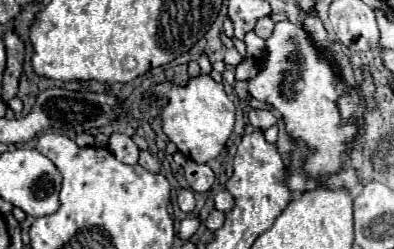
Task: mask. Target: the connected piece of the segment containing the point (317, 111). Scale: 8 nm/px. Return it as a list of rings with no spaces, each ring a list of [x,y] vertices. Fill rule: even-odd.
[[[288,20],[276,24],[272,36],[266,40],[266,50],[266,66],[248,82],[248,92],[256,100],[272,104],[272,108],[276,108],[286,120],[288,134],[312,148],[312,154],[306,156],[304,166],[308,176],[322,178],[326,174],[338,172],[346,152],[346,142],[356,134],[354,124],[340,124],[336,98],[346,90],[346,82],[338,78],[338,68],[318,54],[302,26],[290,24]]]

